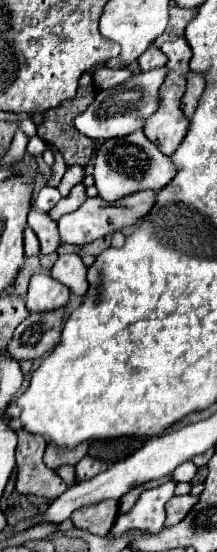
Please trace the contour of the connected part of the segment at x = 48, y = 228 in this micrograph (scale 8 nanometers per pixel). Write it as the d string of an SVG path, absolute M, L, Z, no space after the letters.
M30 208L28 214L28 226L34 230L34 234L40 240L42 254L50 254L60 246L60 236L58 236L58 226L56 220L50 218L48 212L40 212L36 208Z

